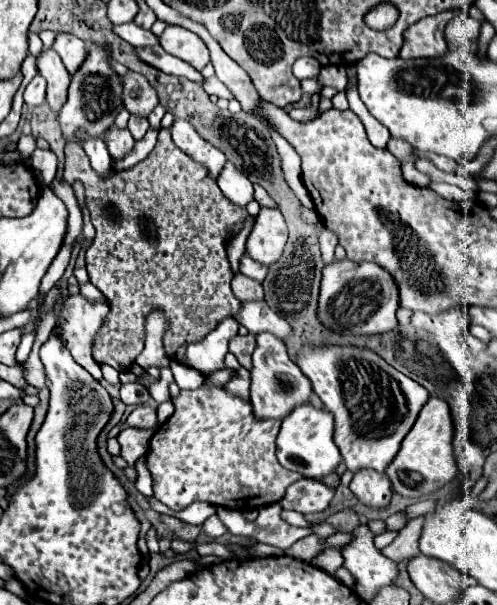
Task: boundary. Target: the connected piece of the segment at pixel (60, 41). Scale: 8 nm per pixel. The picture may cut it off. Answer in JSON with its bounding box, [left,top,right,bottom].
[52,33,86,73]

